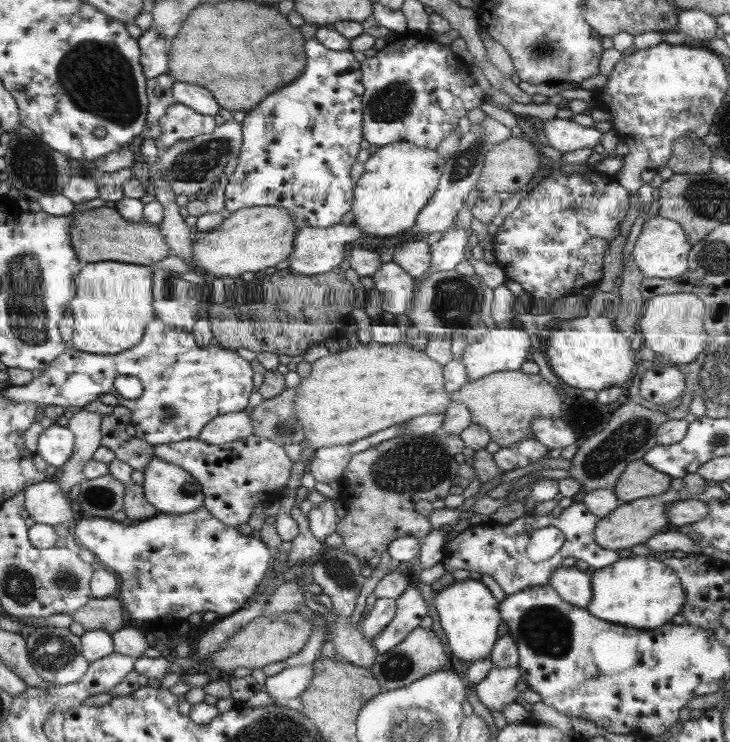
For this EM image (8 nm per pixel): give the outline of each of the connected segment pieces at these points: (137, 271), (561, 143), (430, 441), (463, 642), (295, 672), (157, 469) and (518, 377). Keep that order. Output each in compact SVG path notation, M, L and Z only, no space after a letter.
M100 261L81 265L74 281L76 293L68 303L73 317L74 349L97 355L114 355L141 342L146 324L153 318L151 308L151 266L121 261Z
M555 117L541 124L547 146L562 154L579 149L592 149L602 140L601 132L593 130L593 127L579 126L570 119L561 120Z
M441 432L434 436L420 434L397 435L384 440L377 446L366 448L354 454L345 467L341 482L339 504L343 505L346 515L336 519L334 530L342 540L343 549L358 559L368 561L390 547L390 544L402 536L424 537L431 528L430 521L415 509L418 500L441 500L451 496L451 488L459 482L457 476L458 462L463 454L468 453L466 445L458 435Z
M466 579L455 581L450 585L446 585L440 591L435 592L433 596L433 608L439 618L439 626L447 639L447 647L449 647L449 655L453 663L462 661L476 661L487 659L490 657L490 652L497 643L496 635L497 627L502 621L502 616L499 613L500 604L494 600L494 596L485 588L481 581L476 579Z
M311 666L285 667L275 676L269 676L265 680L263 688L266 694L272 698L275 705L285 706L289 698L297 698L307 688L311 680Z
M154 456L142 473L145 499L158 513L185 514L202 506L201 485L179 465Z
M501 371L487 375L483 379L467 381L461 388L449 394L450 400L456 400L469 410L471 422L487 429L490 433L490 440L500 447L506 447L517 443L518 440L533 436L531 422L538 418L559 418L559 408L561 400L557 392L543 380L538 374L527 374L517 371Z

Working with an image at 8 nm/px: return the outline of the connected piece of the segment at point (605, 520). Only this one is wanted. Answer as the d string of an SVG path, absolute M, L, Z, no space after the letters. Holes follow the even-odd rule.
M696 472L686 474L681 479L685 483L685 487L679 492L681 495L675 494L674 491L668 491L657 496L648 496L628 503L622 503L609 512L607 516L598 519L592 532L594 543L598 547L607 550L631 549L631 546L635 546L635 544L645 543L650 536L669 530L669 520L666 517L666 504L673 503L676 500L695 499L694 496L709 484L709 482ZM690 496L693 497L691 498Z

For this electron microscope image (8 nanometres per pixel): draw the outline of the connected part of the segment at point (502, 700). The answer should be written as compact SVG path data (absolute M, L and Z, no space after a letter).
M518 667L491 668L487 677L474 686L479 702L489 712L502 712L507 703L513 703L517 699L519 692L515 690L515 685L518 678Z

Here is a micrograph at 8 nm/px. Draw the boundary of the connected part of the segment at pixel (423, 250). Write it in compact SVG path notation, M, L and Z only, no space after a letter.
M426 240L403 241L393 250L392 262L414 279L422 277L431 268L430 247Z

